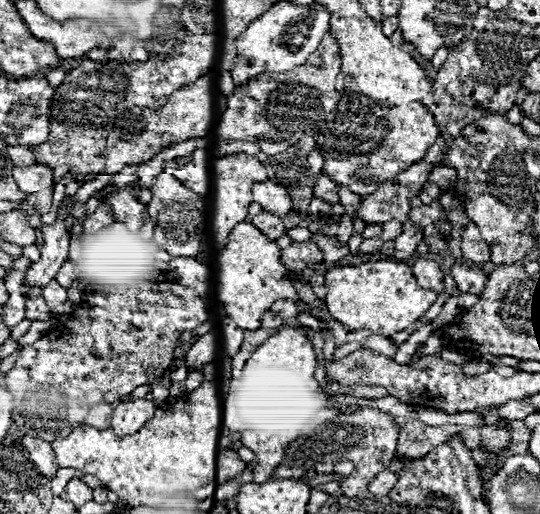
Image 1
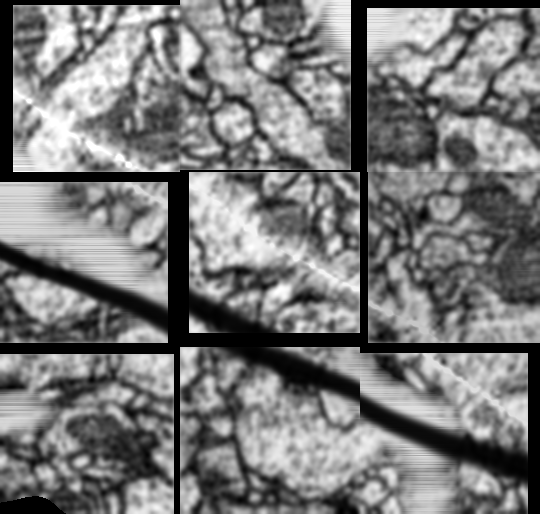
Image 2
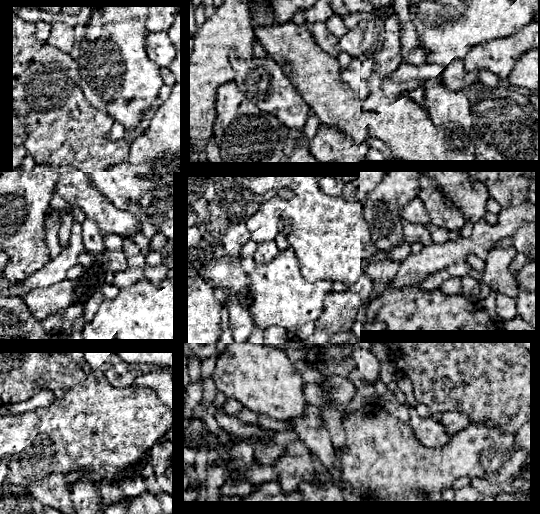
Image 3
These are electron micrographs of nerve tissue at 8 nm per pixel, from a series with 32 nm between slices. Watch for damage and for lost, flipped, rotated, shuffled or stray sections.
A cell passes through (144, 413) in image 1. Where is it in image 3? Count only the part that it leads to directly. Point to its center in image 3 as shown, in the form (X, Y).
(429, 432)

